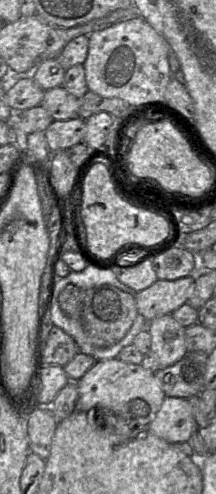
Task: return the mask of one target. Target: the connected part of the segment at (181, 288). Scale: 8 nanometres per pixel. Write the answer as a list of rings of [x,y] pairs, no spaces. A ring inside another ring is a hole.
[[[196,274],[176,280],[157,279],[151,286],[136,293],[138,313],[148,322],[158,316],[172,314],[188,301],[195,277]]]

